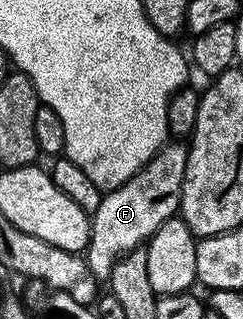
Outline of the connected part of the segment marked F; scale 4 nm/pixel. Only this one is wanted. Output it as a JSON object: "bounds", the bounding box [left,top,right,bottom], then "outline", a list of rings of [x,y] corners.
{"bounds":[84,142,188,283],"outline":[[[181,142],[163,144],[162,149],[124,185],[105,192],[99,208],[92,212],[89,245],[84,258],[94,279],[100,283],[109,280],[111,270],[120,258],[132,249],[143,246],[164,221],[173,218],[181,210],[188,149],[185,144],[178,143]]]}

